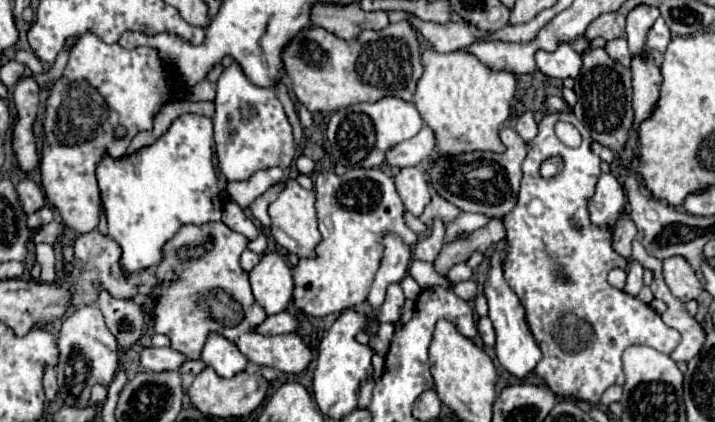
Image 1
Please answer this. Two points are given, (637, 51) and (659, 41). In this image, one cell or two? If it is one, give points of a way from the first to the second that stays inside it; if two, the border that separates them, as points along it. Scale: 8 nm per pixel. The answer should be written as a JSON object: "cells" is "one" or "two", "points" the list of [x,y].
{"cells":"two","points":[[651,52],[647,46],[648,31],[650,30],[650,27],[652,27],[652,25],[656,22],[656,19],[658,19],[658,17],[661,16]]}

